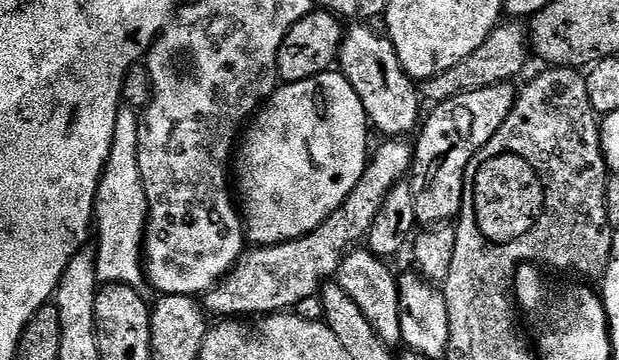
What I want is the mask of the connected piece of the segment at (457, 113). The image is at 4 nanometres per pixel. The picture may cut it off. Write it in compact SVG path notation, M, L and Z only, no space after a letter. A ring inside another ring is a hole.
M497 83L488 89L476 89L476 93L460 93L460 97L452 97L448 101L437 104L433 108L434 111L430 116L425 116L424 122L421 124L420 130L417 132L416 138L418 143L413 144L414 149L414 166L412 168L412 178L409 180L411 192L415 199L415 217L417 222L422 225L446 225L451 221L457 220L458 215L462 212L462 194L464 193L464 177L468 165L474 159L476 153L480 153L480 149L484 149L484 145L488 145L488 141L492 141L492 137L496 137L496 133L500 129L500 125L504 125L504 121L508 117L508 113L512 113L514 108L514 100L516 98L516 91L510 83Z

